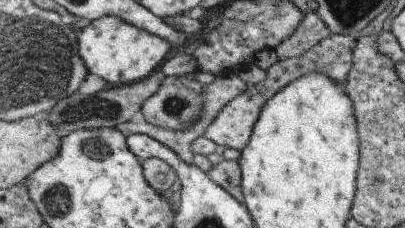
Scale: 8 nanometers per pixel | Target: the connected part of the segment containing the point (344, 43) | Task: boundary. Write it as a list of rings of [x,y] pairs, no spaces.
[[[332,35],[320,41],[304,56],[294,62],[324,62],[323,72],[328,73],[335,81],[346,84],[348,73],[353,65],[353,52],[357,38],[350,35]]]

